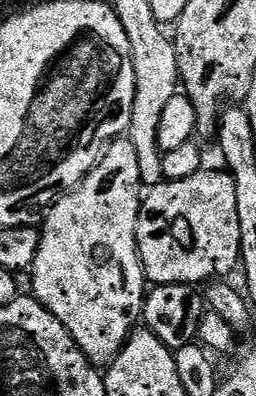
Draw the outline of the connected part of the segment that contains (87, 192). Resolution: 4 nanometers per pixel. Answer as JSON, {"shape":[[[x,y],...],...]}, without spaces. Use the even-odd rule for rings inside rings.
{"shape":[[[121,137],[103,148],[92,172],[72,191],[61,194],[43,216],[40,244],[30,268],[32,294],[51,315],[62,321],[78,349],[82,349],[93,365],[111,363],[142,319],[146,280],[136,244],[136,222],[141,202],[138,153],[134,153],[134,145],[127,137]]]}

